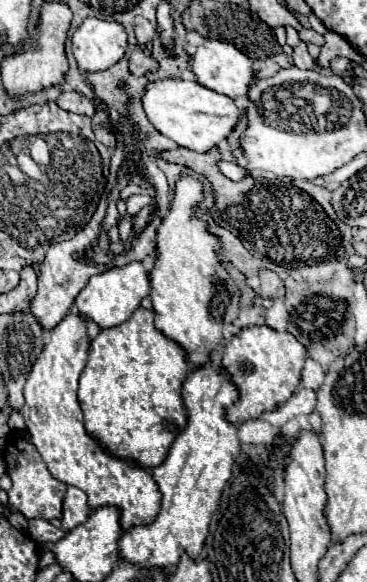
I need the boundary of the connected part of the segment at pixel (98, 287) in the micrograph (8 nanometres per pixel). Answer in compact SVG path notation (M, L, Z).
M132 261L124 267L114 267L108 269L106 273L90 277L88 285L80 291L80 295L74 301L74 309L84 315L86 319L92 319L100 325L100 329L116 327L124 323L136 307L140 307L140 301L150 293L150 279L146 269L142 267L140 261Z

